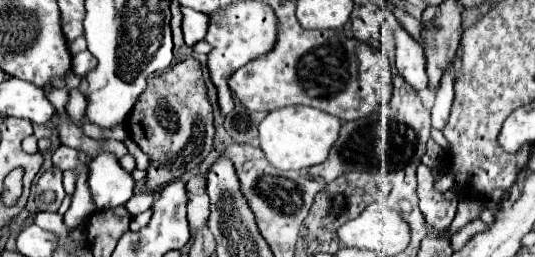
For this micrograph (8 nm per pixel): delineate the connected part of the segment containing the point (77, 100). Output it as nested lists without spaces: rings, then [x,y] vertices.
[[[73,89],[73,93],[69,93],[69,105],[65,105],[65,111],[71,119],[81,119],[85,113],[85,105],[85,95],[79,89]]]

